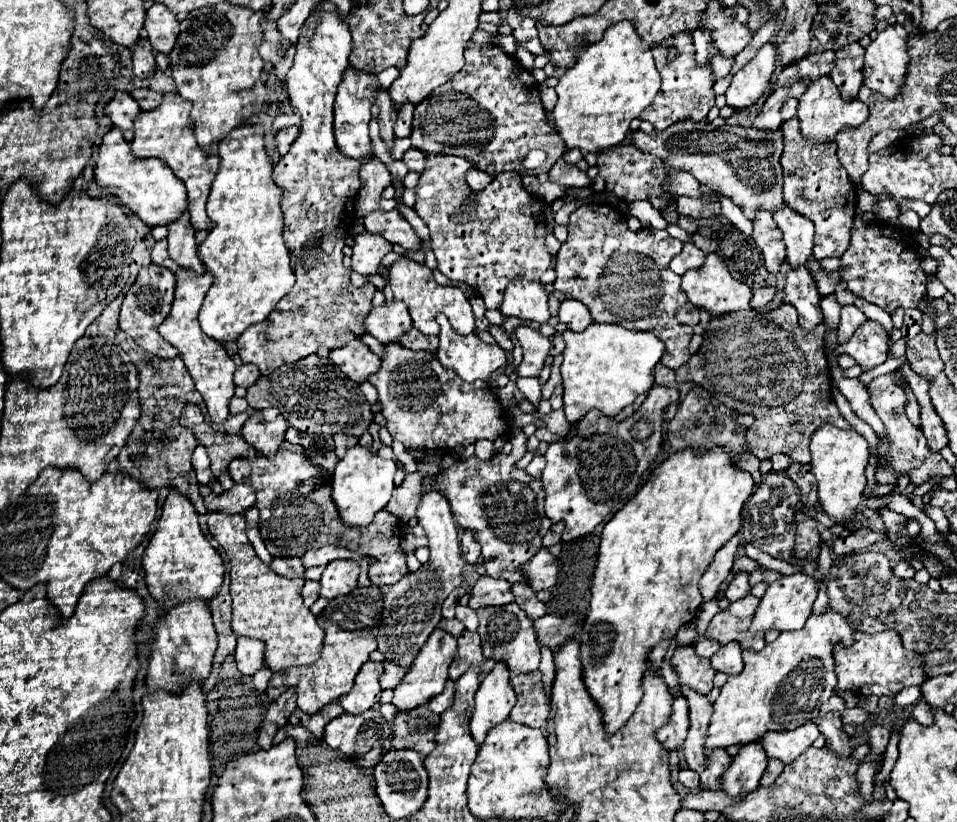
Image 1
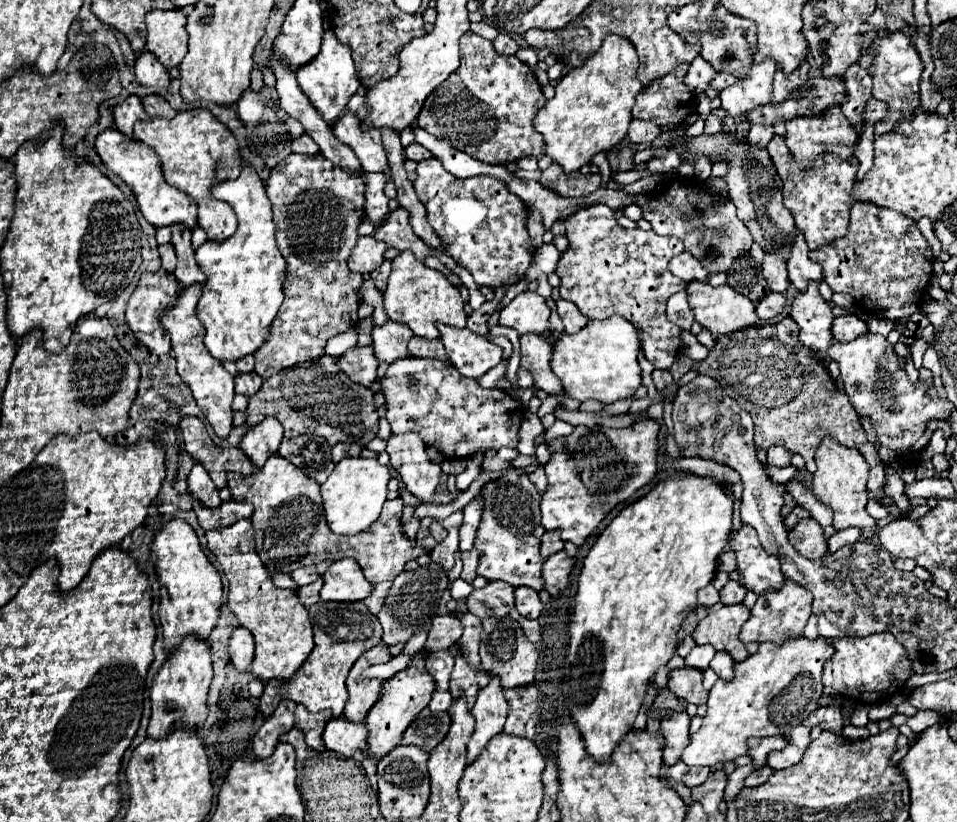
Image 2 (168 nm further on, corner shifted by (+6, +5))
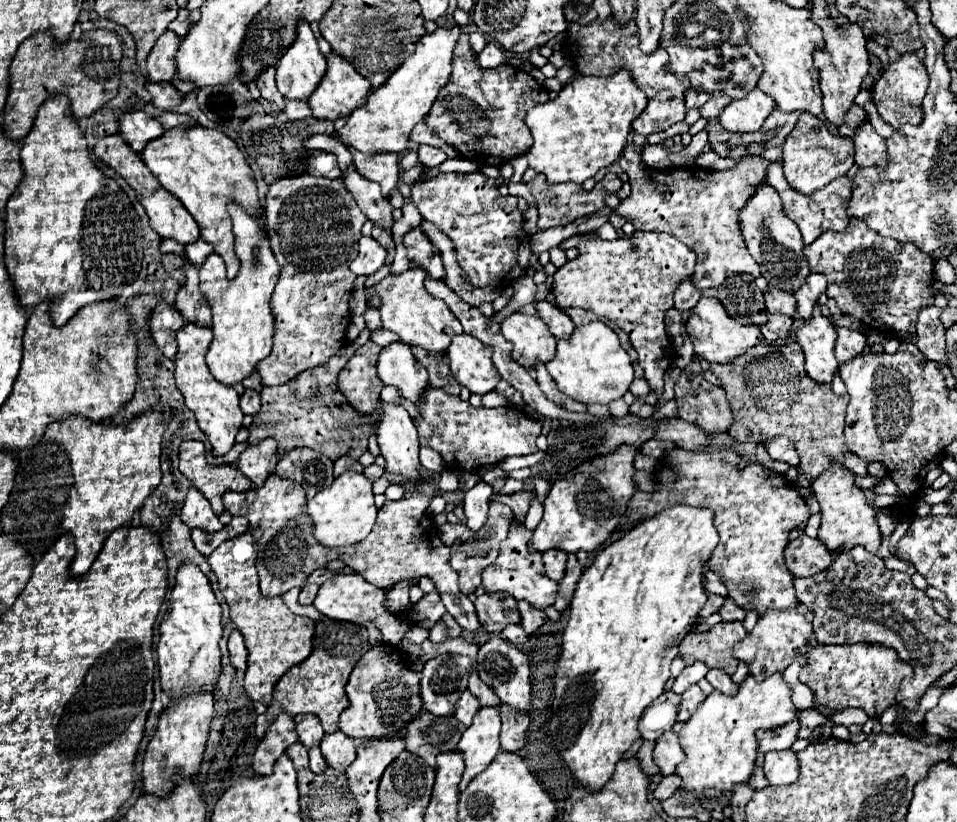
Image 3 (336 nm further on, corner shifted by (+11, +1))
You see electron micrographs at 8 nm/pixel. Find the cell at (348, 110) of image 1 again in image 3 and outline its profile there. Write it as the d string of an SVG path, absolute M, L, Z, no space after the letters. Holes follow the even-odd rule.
M352 147L348 149L354 157L358 173L370 181L376 181L382 187L382 193L388 197L400 177L398 155L364 155L360 151L352 151Z

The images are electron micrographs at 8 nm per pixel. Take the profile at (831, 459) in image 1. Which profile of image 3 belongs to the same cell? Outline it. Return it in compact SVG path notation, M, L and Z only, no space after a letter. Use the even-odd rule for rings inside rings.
M830 463L828 471L820 473L814 483L812 489L816 493L816 499L820 503L820 513L822 513L822 525L818 531L818 539L830 549L850 549L854 545L862 545L866 547L870 553L876 553L880 547L880 529L876 523L876 511L872 505L868 505L862 489L856 487L854 483L856 475L852 475L852 471L846 471L846 467L842 463Z

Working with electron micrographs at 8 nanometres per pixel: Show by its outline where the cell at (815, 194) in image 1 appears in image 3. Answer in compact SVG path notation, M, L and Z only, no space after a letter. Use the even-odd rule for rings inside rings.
M770 163L768 165L768 183L780 191L780 197L784 201L782 209L798 225L802 239L804 239L804 245L810 245L812 241L816 241L826 231L844 231L848 227L850 215L846 213L846 201L850 197L852 185L850 185L850 179L846 175L842 175L840 179L834 179L832 183L828 183L828 187L822 187L820 191L814 191L812 195L800 195L796 189L788 187L784 173L782 173L782 165Z

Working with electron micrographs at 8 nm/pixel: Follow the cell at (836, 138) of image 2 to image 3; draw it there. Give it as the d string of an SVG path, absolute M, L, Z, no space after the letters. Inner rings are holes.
M802 113L796 127L784 141L784 175L786 181L800 193L814 193L816 189L822 189L828 185L834 177L846 175L848 169L854 165L854 145L850 137L832 135L822 119Z

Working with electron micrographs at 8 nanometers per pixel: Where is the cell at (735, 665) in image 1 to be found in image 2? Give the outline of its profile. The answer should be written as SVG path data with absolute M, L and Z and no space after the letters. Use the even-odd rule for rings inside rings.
M719 651L719 653L715 653L715 657L713 657L711 669L719 675L719 679L729 681L729 679L733 677L733 665L735 665L735 661L731 659L731 655L725 655L725 651Z

